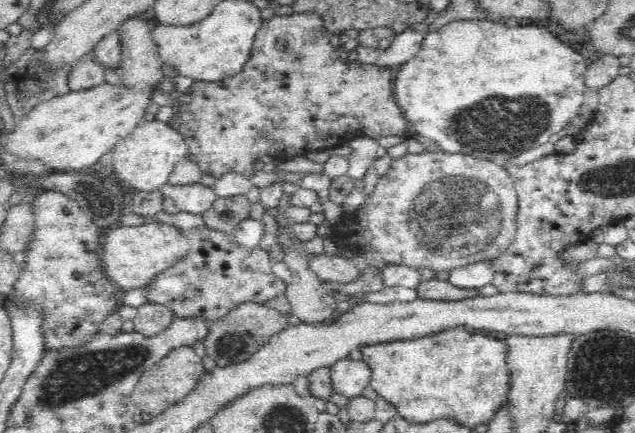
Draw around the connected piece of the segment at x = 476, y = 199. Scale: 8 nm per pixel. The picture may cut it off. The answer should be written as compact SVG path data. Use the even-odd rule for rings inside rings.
M443 151L407 153L398 159L392 159L388 173L378 179L373 192L367 196L367 201L361 205L357 215L360 221L347 221L343 230L333 229L332 237L336 238L339 248L341 245L354 244L362 252L362 257L354 259L361 268L372 265L381 270L385 263L392 263L448 271L495 259L507 252L518 229L518 196L503 166L493 161Z

